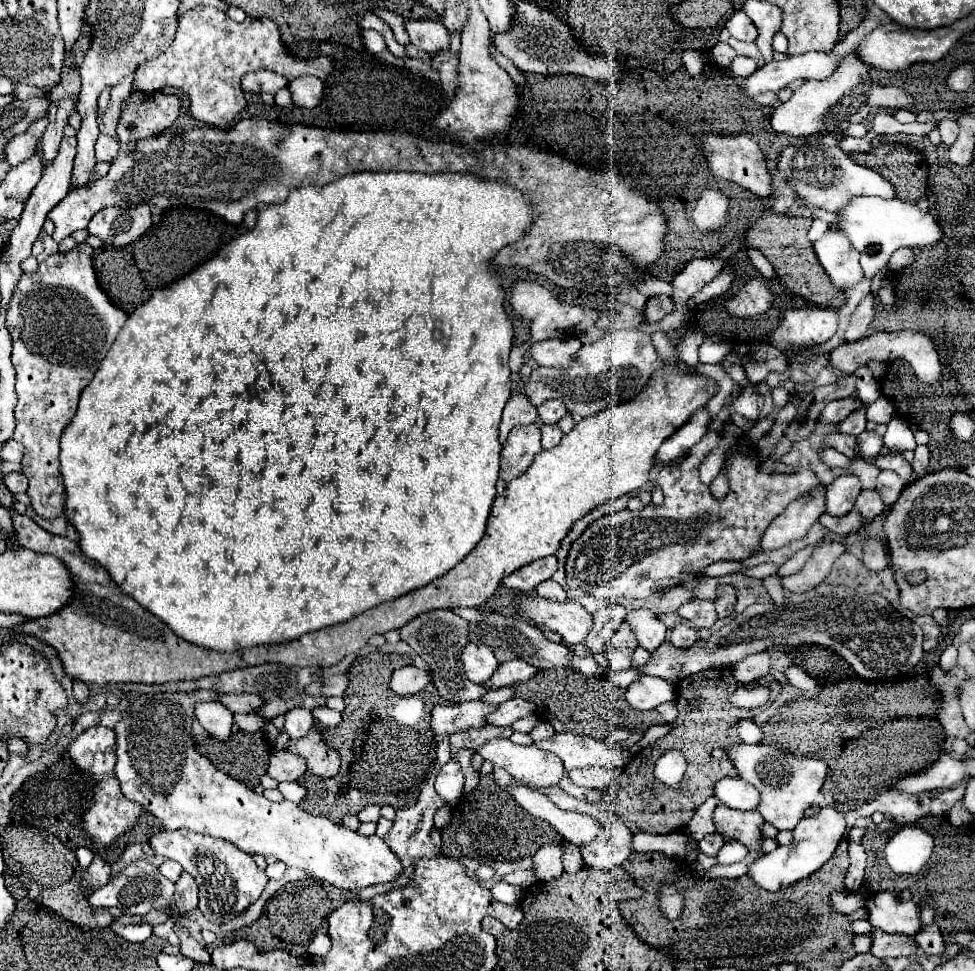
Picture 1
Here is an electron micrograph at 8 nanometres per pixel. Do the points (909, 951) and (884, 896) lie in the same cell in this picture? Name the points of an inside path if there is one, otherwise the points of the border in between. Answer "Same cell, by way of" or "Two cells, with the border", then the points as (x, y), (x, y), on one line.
Two cells, with the border (872, 930), (878, 929), (880, 931), (884, 931), (884, 933), (907, 935), (907, 937), (913, 938)

